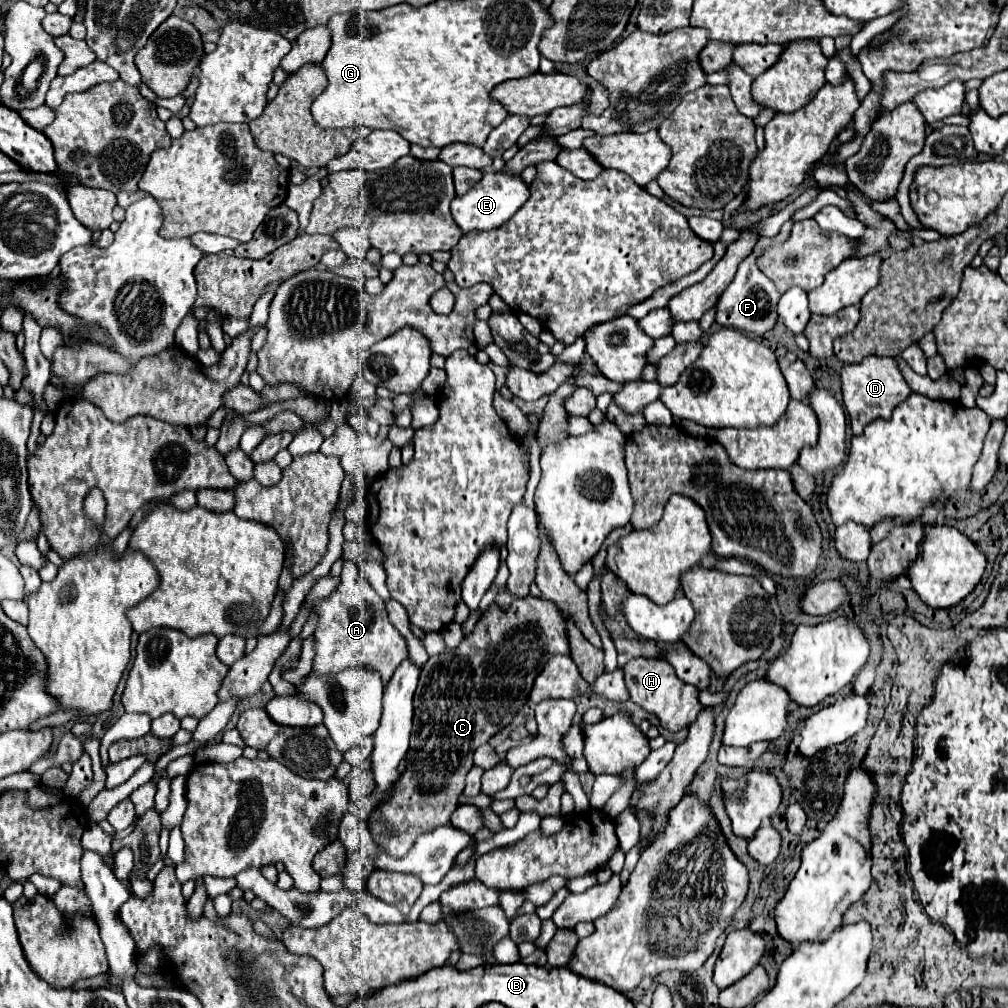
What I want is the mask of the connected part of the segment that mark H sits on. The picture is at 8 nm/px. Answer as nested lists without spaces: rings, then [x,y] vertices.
[[[633,658],[633,660],[627,662],[627,666],[623,668],[623,672],[625,672],[625,684],[627,684],[629,692],[631,692],[631,700],[633,700],[637,706],[641,706],[645,712],[655,714],[657,720],[659,720],[659,724],[661,724],[663,728],[667,728],[669,732],[679,732],[681,728],[687,728],[689,724],[693,724],[695,718],[697,718],[697,714],[699,714],[701,708],[703,708],[703,706],[699,704],[699,690],[697,690],[695,686],[689,686],[689,684],[681,682],[681,680],[673,674],[673,668],[671,668],[665,660]]]

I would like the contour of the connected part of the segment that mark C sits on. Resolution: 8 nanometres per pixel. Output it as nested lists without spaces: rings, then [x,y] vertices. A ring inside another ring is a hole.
[[[533,596],[513,598],[513,604],[507,612],[499,610],[497,606],[491,606],[477,622],[475,630],[455,648],[455,654],[457,656],[437,654],[429,658],[427,664],[423,666],[413,698],[415,716],[413,716],[411,748],[407,754],[409,766],[401,776],[393,796],[377,808],[371,820],[373,832],[381,832],[383,826],[389,826],[397,832],[385,842],[389,854],[395,858],[403,858],[405,852],[411,850],[419,834],[449,824],[451,814],[459,806],[457,798],[463,792],[465,776],[473,766],[473,752],[477,750],[477,746],[485,744],[491,736],[497,734],[497,730],[503,730],[519,712],[519,708],[525,706],[525,702],[529,700],[533,680],[543,670],[545,662],[555,654],[569,654],[565,618],[557,610],[557,606],[553,606],[553,602],[549,600]]]

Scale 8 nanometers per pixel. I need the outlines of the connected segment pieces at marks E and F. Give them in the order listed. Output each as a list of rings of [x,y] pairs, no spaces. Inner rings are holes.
[[[489,172],[477,182],[465,196],[457,196],[451,202],[451,214],[463,234],[467,232],[487,232],[503,226],[529,198],[529,188],[521,180],[521,176],[509,176],[505,172]]]
[[[785,222],[781,232],[775,238],[759,238],[759,242],[755,244],[755,250],[739,264],[739,270],[737,270],[735,278],[725,288],[721,298],[717,300],[717,306],[715,306],[715,310],[717,310],[715,322],[717,324],[727,326],[727,328],[739,328],[739,330],[745,330],[745,332],[753,332],[757,336],[763,336],[765,332],[775,328],[775,324],[779,320],[777,318],[777,298],[781,298],[781,294],[773,286],[773,282],[765,274],[761,274],[761,270],[755,266],[755,260],[761,254],[761,248],[771,246],[771,244],[783,244],[785,238],[789,238],[791,226],[793,226],[793,222]]]

